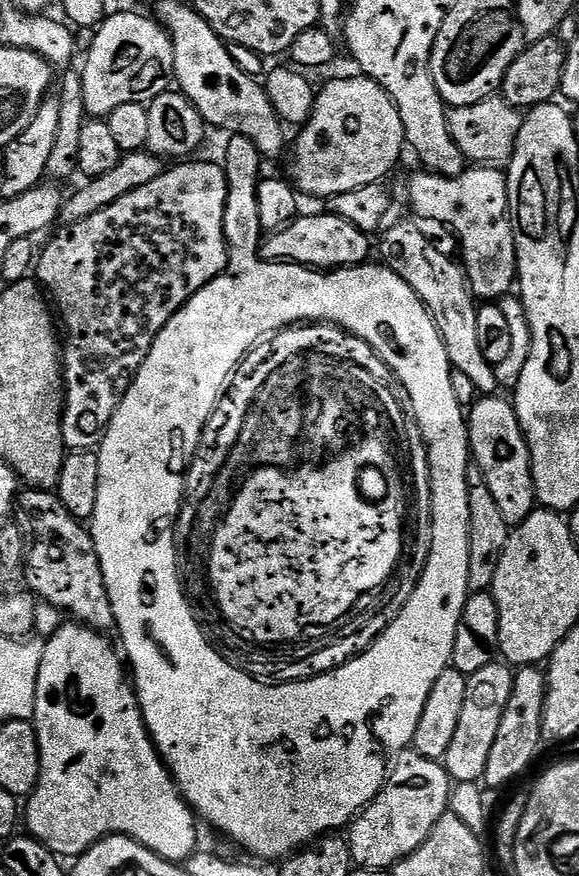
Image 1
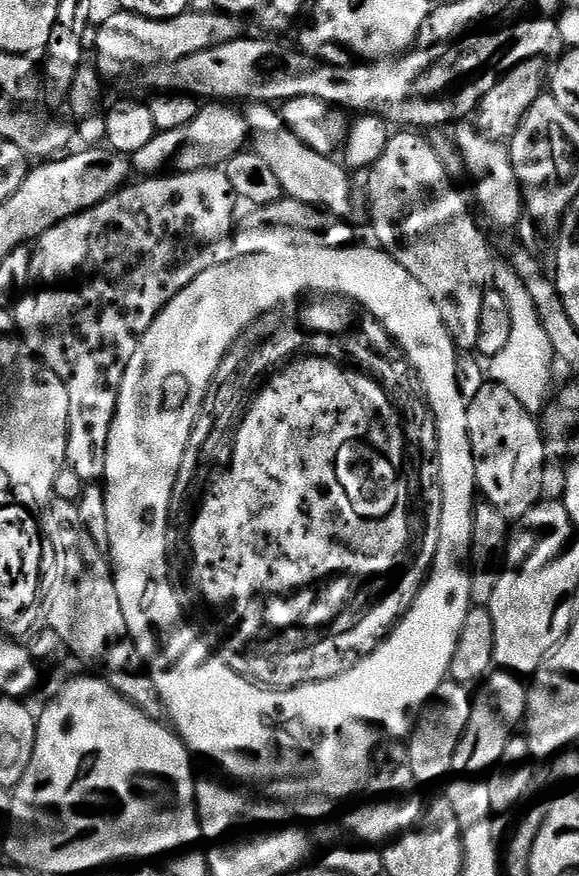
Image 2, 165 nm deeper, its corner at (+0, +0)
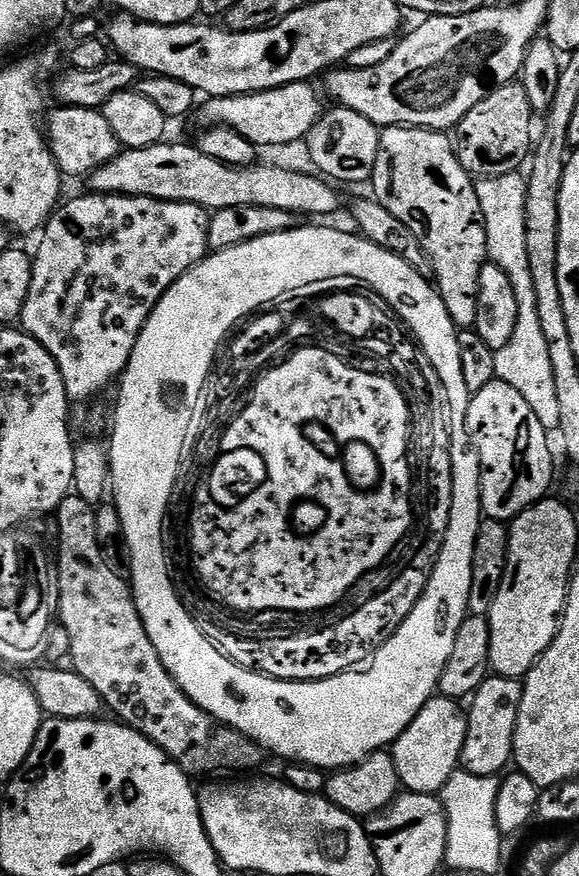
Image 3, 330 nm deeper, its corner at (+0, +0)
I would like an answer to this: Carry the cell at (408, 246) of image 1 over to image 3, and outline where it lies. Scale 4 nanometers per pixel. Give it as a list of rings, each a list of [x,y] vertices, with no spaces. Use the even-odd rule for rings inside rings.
[[[385,128],[380,134],[378,162],[374,162],[374,174],[370,181],[371,195],[402,226],[406,226],[418,238],[422,250],[428,255],[432,267],[434,287],[456,324],[457,329],[472,330],[478,318],[478,274],[488,260],[486,230],[482,218],[482,206],[478,206],[478,194],[473,177],[456,157],[453,141],[443,131],[431,128]]]

